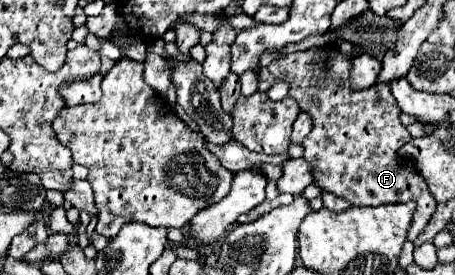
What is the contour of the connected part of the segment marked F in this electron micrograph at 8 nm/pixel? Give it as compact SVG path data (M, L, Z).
M312 47L302 53L290 53L276 61L272 61L268 67L260 67L258 71L258 91L266 93L272 85L286 81L290 85L288 95L294 97L300 105L300 111L308 113L314 121L312 131L304 139L304 159L312 165L314 185L330 191L352 205L380 205L380 203L416 203L416 217L408 230L407 239L414 241L428 225L432 213L436 211L436 199L428 191L426 179L418 173L416 165L410 159L404 159L400 155L400 147L406 145L412 135L400 121L400 107L396 105L396 99L390 93L388 83L376 83L364 91L352 91L350 89L350 61L346 55L342 55L334 47Z

